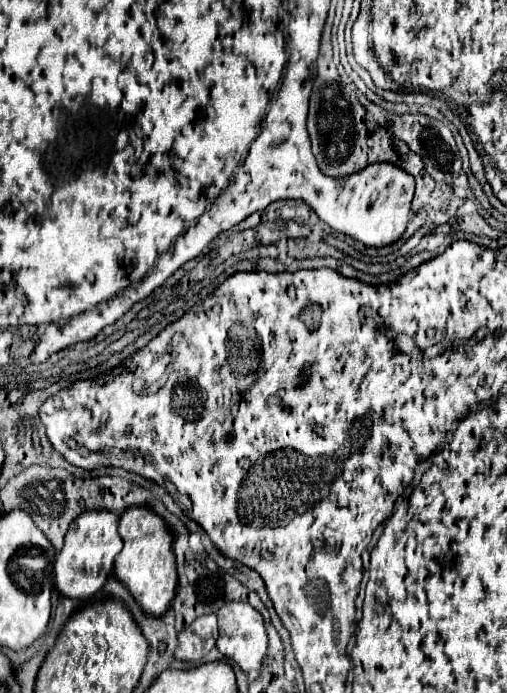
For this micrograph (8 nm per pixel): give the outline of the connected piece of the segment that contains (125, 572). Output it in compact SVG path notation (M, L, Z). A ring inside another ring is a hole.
M131 507L121 515L119 535L125 541L125 547L115 559L113 573L115 577L133 593L141 609L153 617L161 617L171 605L177 589L177 571L175 571L175 553L173 553L173 535L165 521L147 507Z

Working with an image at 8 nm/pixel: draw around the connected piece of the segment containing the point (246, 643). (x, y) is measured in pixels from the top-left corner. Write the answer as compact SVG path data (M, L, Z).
M231 601L229 605L223 605L217 611L217 617L219 617L217 649L223 655L229 655L245 673L259 671L269 649L269 637L265 631L263 615L257 609L253 609L247 601Z

